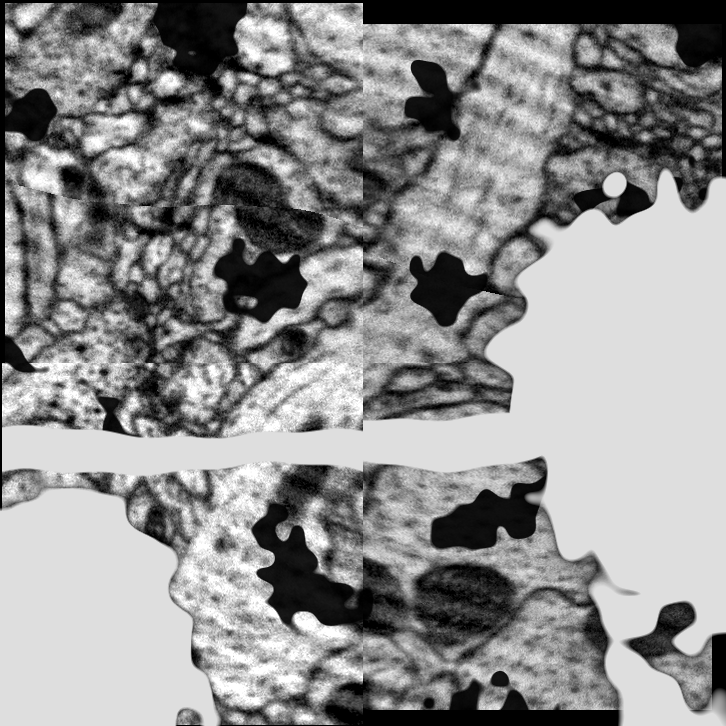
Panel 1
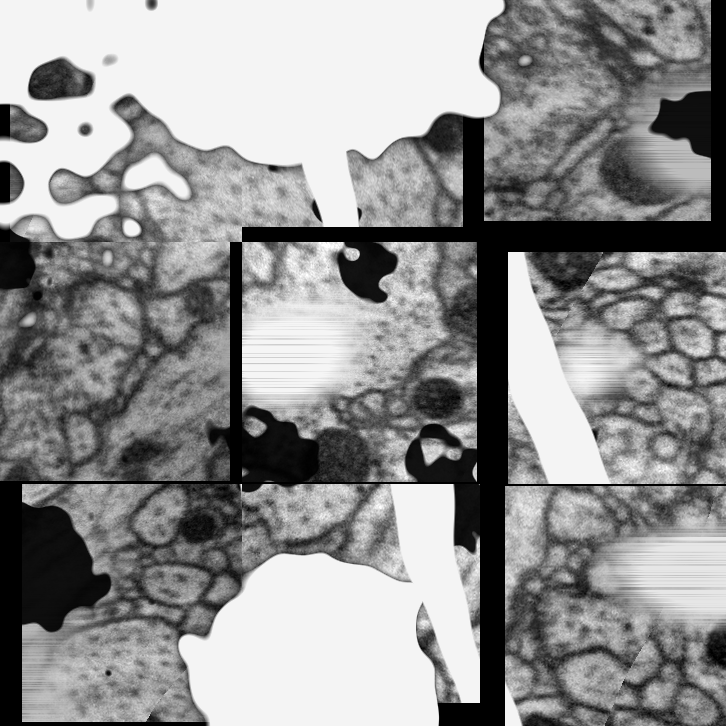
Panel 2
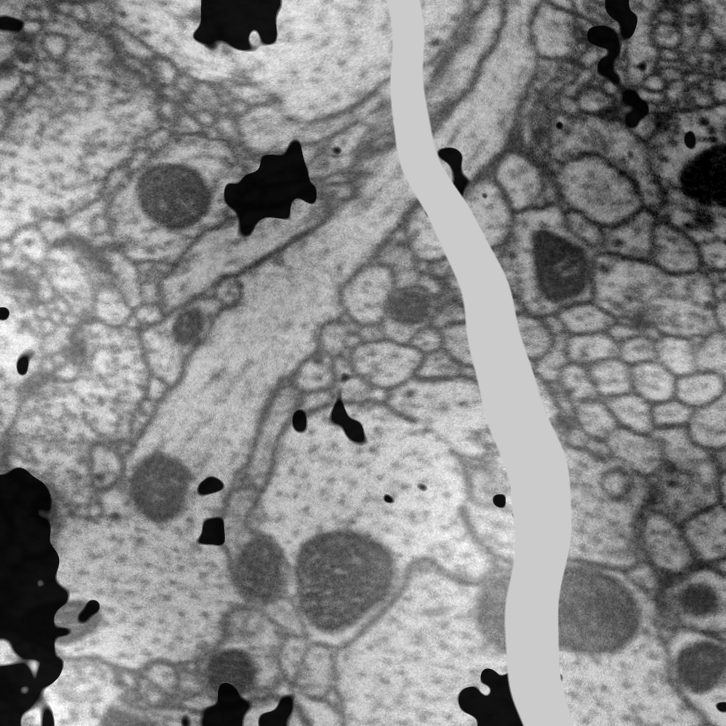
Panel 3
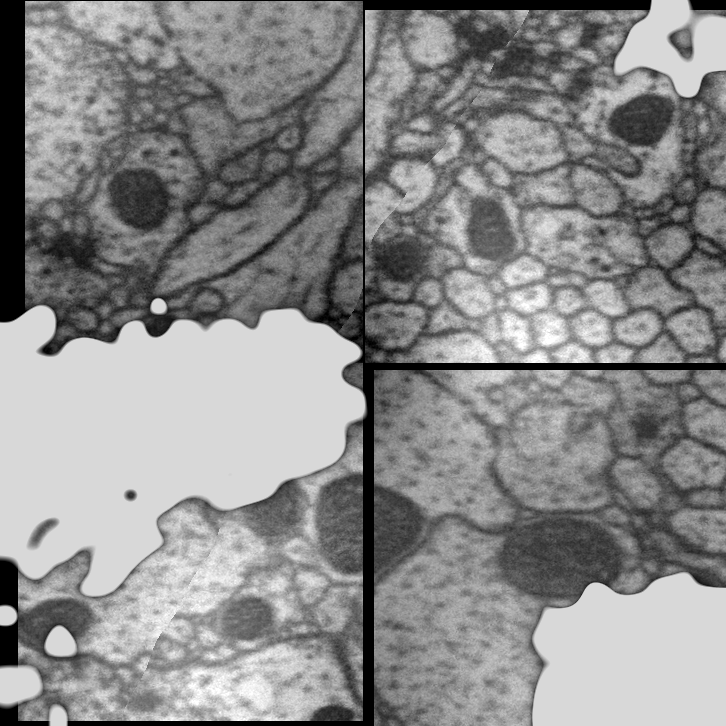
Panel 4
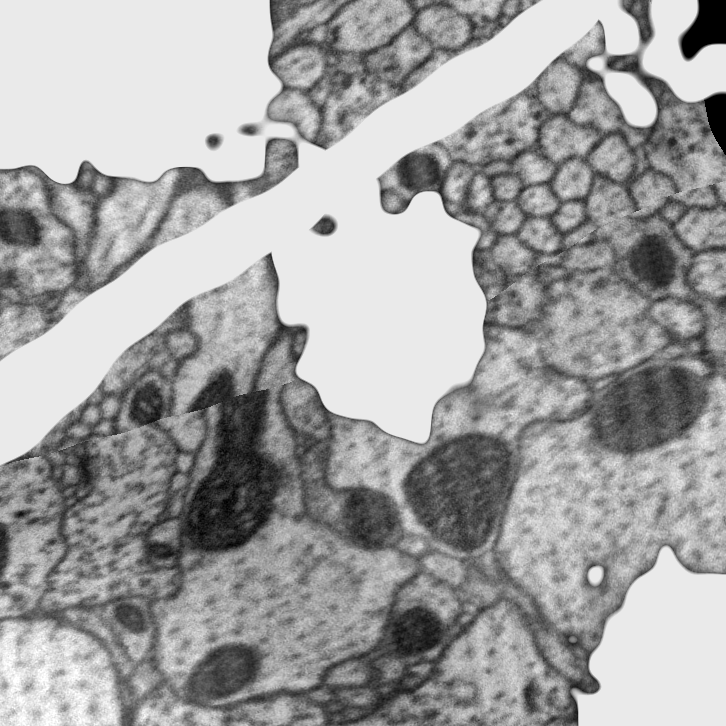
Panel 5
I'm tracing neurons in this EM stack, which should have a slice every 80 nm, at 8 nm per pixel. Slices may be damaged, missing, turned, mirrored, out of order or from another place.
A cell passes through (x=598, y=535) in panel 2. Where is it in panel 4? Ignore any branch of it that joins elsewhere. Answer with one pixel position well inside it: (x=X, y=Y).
(x=431, y=41)

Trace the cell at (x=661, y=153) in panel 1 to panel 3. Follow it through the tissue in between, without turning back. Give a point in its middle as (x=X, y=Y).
(x=614, y=141)

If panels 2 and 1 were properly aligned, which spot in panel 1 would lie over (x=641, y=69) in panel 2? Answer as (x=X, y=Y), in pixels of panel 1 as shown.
(x=240, y=89)

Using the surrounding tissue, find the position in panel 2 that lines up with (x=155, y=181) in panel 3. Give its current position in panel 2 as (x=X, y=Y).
(x=626, y=156)

